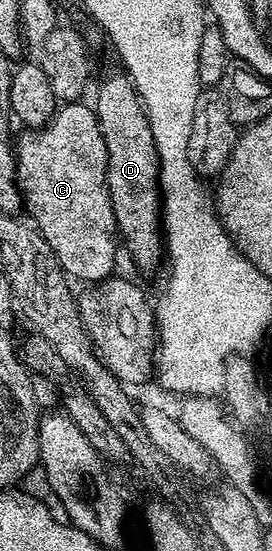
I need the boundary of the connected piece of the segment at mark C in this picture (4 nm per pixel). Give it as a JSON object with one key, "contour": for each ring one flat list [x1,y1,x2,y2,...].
{"contour":[[65,105,59,106,54,116,43,127,23,130,21,132,23,135,19,139,17,136,16,166,18,169,18,190,22,193,22,202,25,210,27,212,30,210,31,217,29,216,29,218,32,220,33,226,42,234,44,241,48,241,52,253,56,253,62,270,66,272,71,280,77,281,77,279,83,279,83,284,89,285,92,283,100,283,103,279,111,278,115,274,114,262,118,259,118,251,120,255,120,236,118,226,116,225,116,217,112,213,112,201,108,193,106,175,94,175,94,179,86,179,86,161,74,161,74,133,72,133,72,123,70,123,72,119,70,119,70,115,72,115,72,111,66,108]]}

